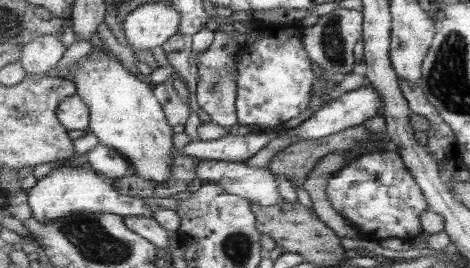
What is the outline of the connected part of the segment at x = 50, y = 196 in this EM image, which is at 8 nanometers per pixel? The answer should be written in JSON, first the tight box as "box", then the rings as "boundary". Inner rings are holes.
{"box":[27,163,155,222],"boundary":[[[89,163],[75,168],[63,167],[54,170],[47,178],[38,180],[37,186],[28,191],[27,197],[33,216],[42,222],[57,220],[75,212],[113,213],[123,217],[155,216],[152,204],[147,204],[141,197],[123,194],[120,189],[115,188],[113,182],[108,182]]]}

